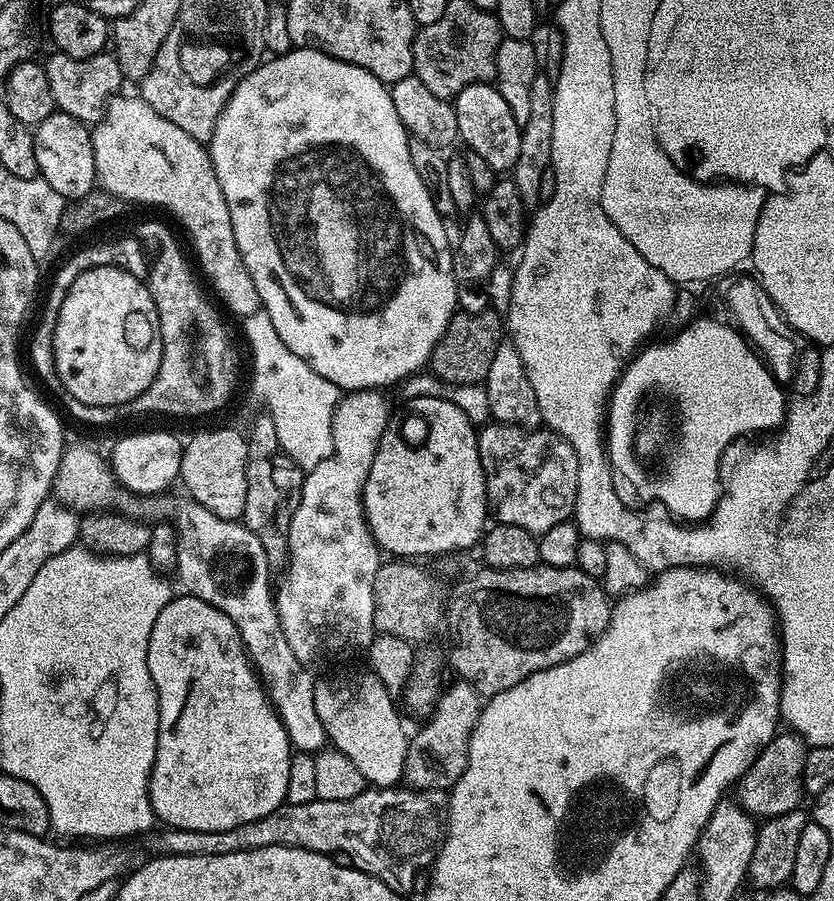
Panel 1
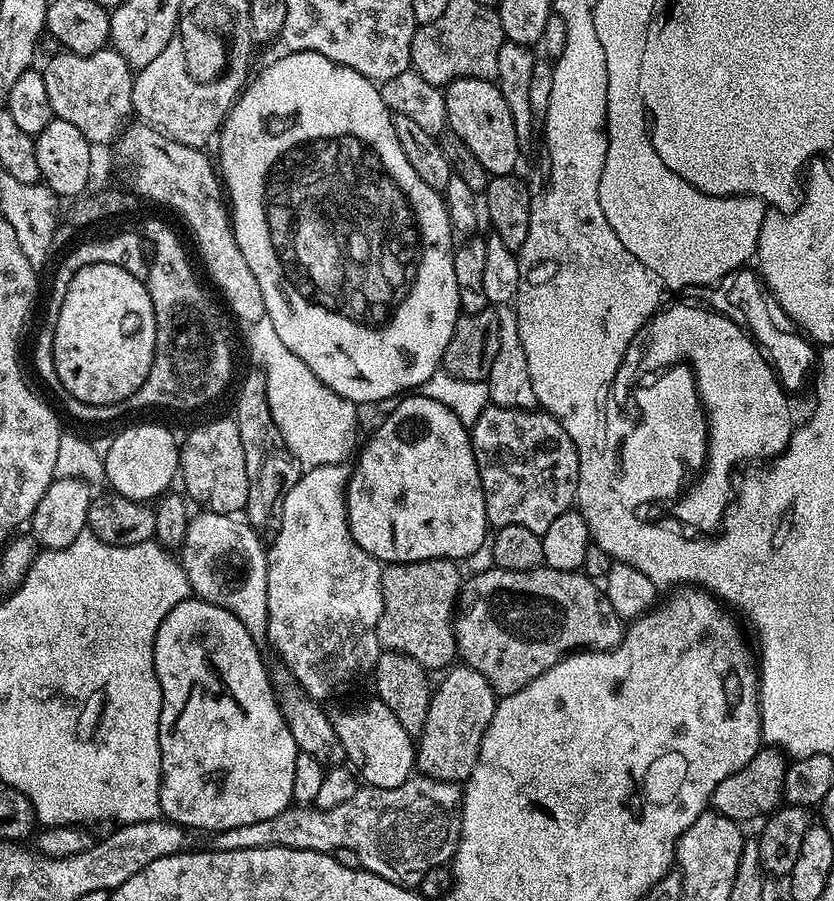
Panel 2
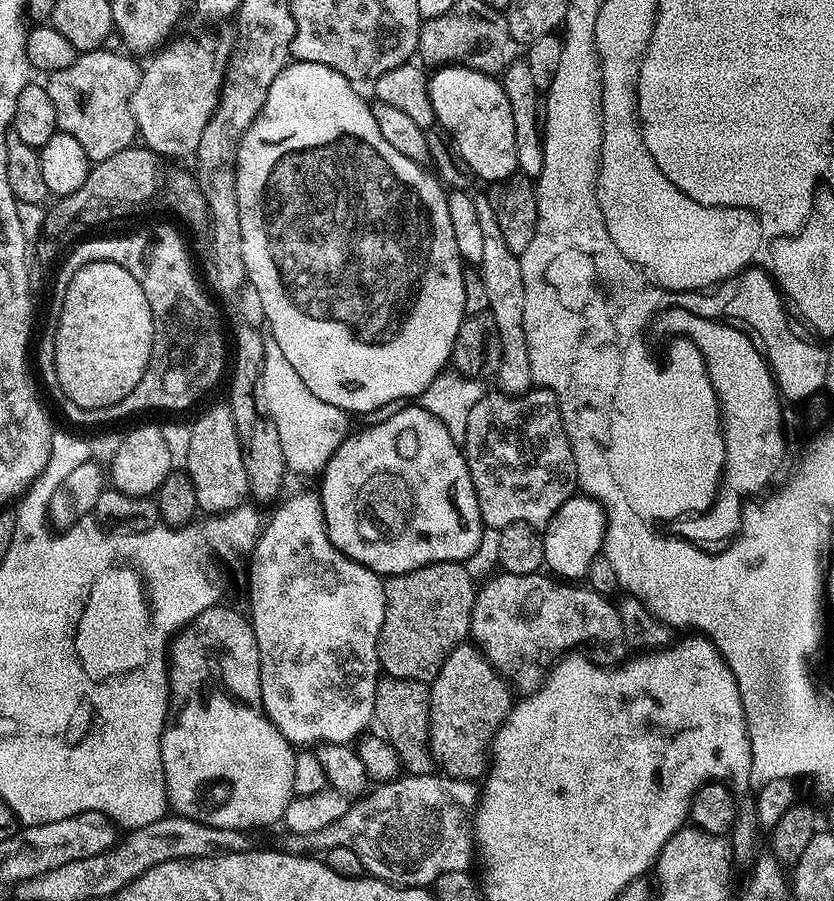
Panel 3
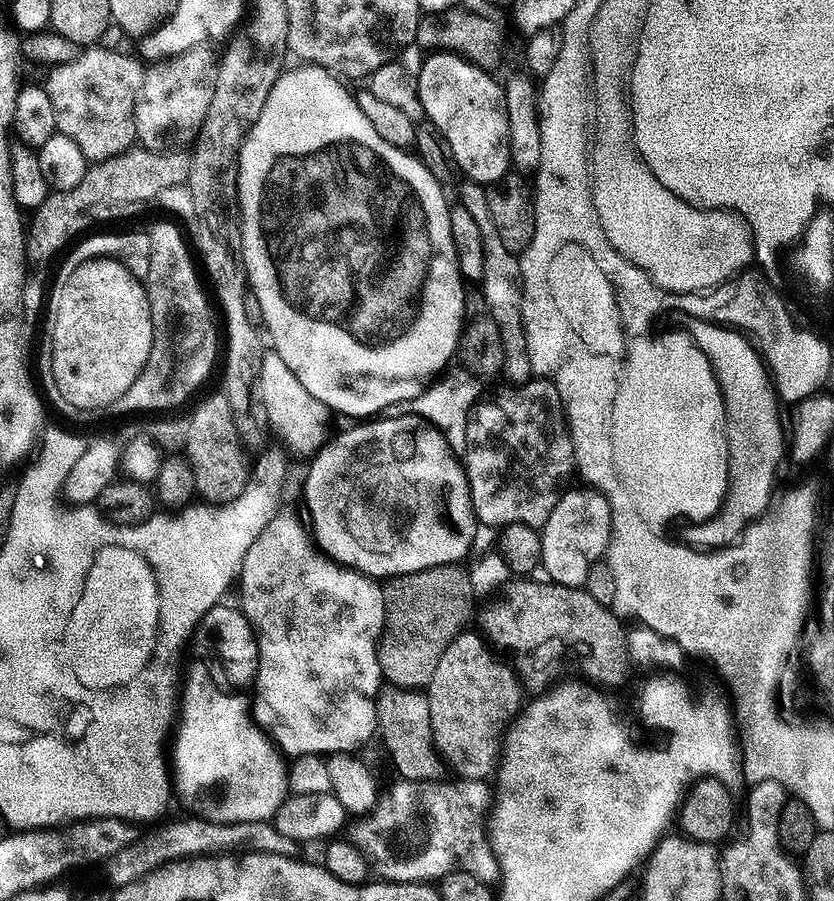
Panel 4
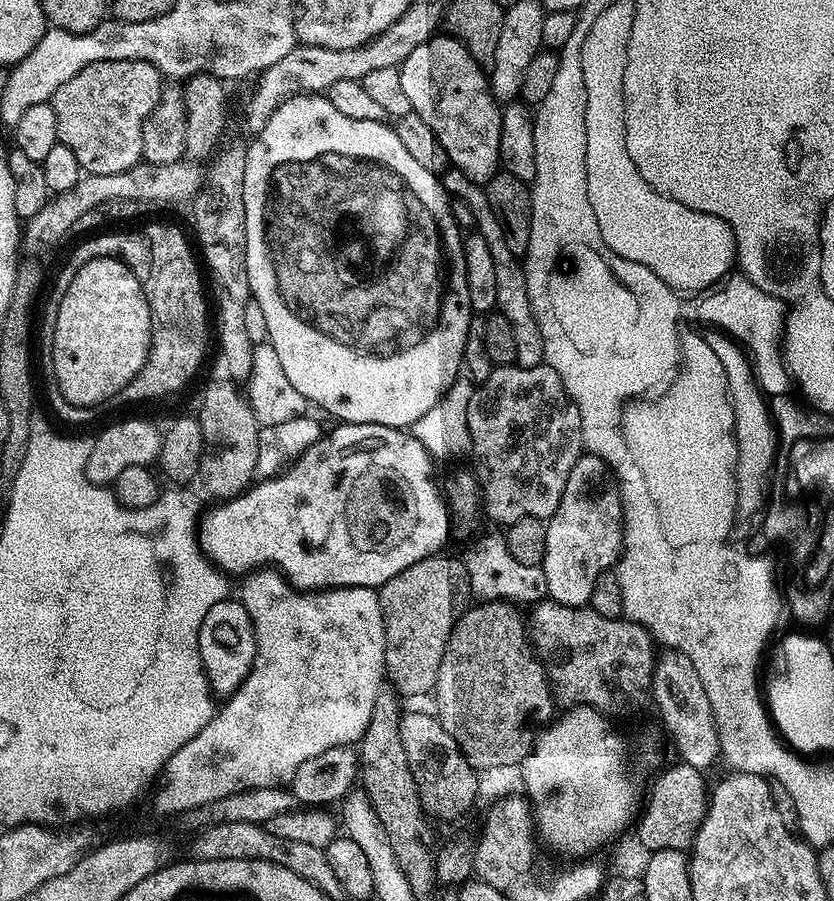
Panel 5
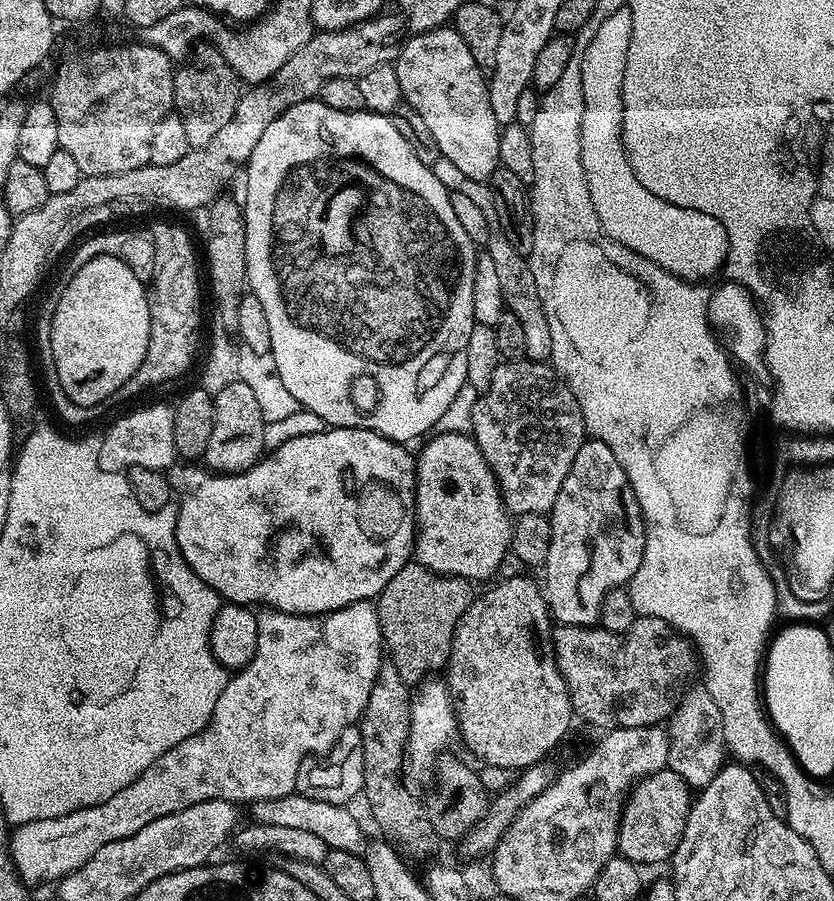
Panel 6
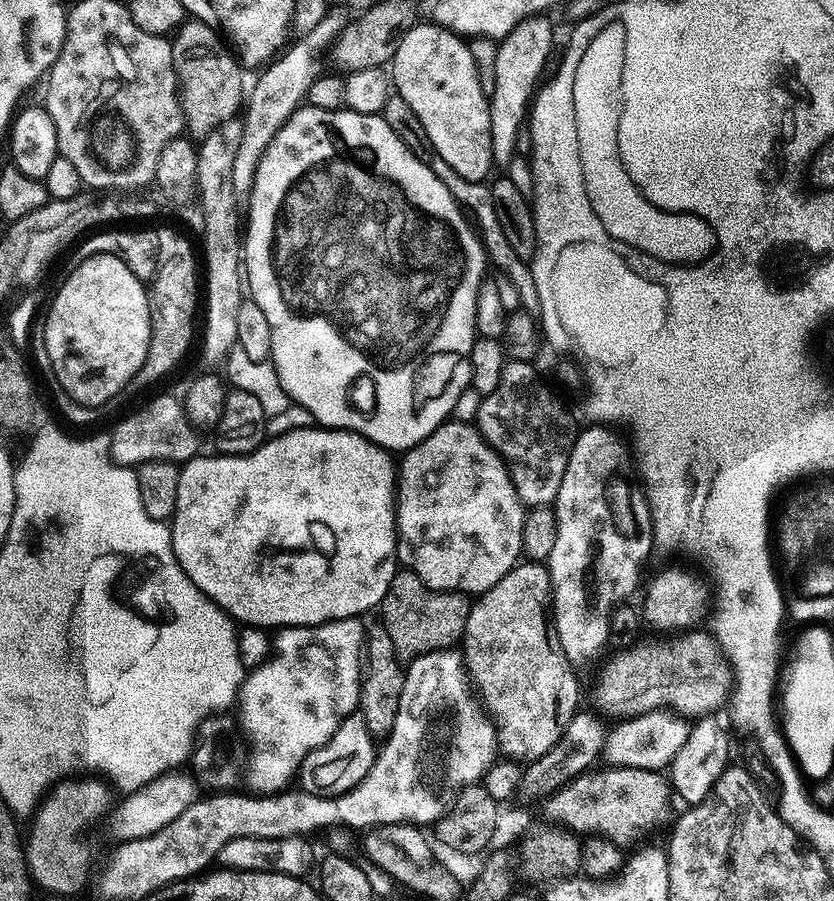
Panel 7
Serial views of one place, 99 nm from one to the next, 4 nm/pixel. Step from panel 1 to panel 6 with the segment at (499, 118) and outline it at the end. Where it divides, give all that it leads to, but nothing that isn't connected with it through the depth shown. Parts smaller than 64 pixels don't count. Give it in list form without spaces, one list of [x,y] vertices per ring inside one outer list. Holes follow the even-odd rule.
[[[445,26],[417,36],[410,36],[404,47],[400,49],[400,54],[394,63],[401,97],[406,101],[409,109],[422,116],[427,128],[434,134],[434,141],[438,144],[441,157],[454,162],[454,166],[458,166],[458,170],[462,170],[466,178],[488,181],[494,170],[500,167],[498,146],[502,125],[494,118],[494,110],[490,110],[490,94],[485,73],[474,62],[474,54],[470,54],[470,46],[462,42],[455,27]]]

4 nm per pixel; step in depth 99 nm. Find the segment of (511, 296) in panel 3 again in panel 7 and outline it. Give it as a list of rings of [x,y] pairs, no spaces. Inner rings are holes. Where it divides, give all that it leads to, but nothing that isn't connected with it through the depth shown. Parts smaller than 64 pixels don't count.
[[[433,155],[430,163],[434,174],[438,174],[438,178],[442,178],[442,182],[448,187],[450,194],[474,217],[480,242],[484,245],[489,261],[493,265],[497,264],[508,275],[509,282],[516,287],[516,292],[520,295],[521,302],[524,303],[521,304],[523,311],[539,313],[538,289],[534,284],[534,274],[529,261],[518,258],[518,254],[514,254],[514,246],[510,246],[510,242],[506,242],[506,234],[502,234],[502,226],[498,223],[498,214],[494,214],[494,202],[489,185],[484,182],[470,182],[466,178],[462,178],[462,174],[458,174],[458,170],[446,166],[446,162],[442,162],[442,158],[438,155]],[[474,215],[476,215],[476,220]]]

